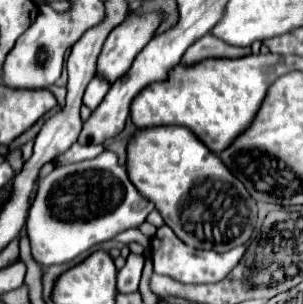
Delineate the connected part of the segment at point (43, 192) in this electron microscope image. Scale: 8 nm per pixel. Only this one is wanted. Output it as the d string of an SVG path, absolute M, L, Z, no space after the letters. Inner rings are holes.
M109 150L93 160L55 168L51 174L41 178L35 204L29 212L27 234L31 240L31 254L45 266L71 262L75 256L87 252L95 244L111 240L123 230L139 228L151 210L153 204L143 200L127 178L125 166L121 166L117 156ZM59 200L67 202L61 204Z

